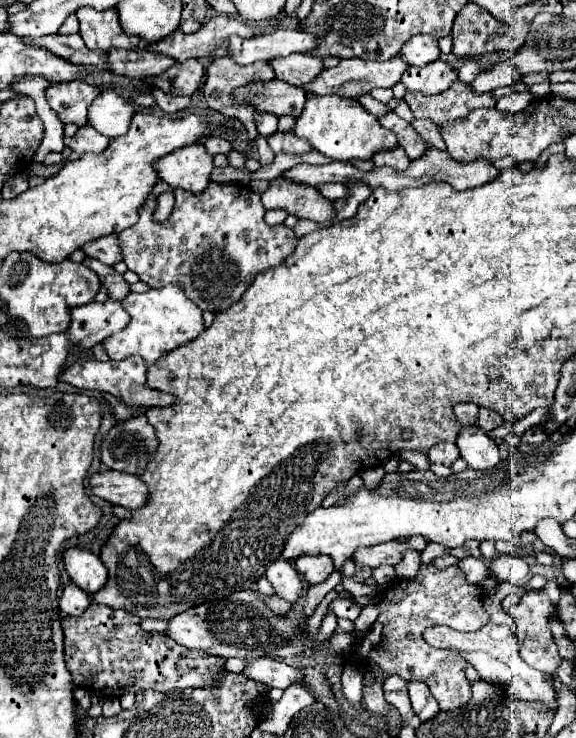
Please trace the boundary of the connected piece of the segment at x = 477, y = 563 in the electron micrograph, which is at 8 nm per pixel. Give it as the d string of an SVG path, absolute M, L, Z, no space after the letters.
M466 557L458 561L458 569L466 575L466 579L474 585L478 585L484 577L488 577L488 567L484 565L482 559L474 559L474 557Z

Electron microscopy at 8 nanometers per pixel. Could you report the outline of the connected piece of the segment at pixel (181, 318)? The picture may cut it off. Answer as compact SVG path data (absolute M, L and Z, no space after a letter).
M180 285L150 289L146 293L128 293L120 303L124 311L130 315L130 323L120 333L102 341L112 361L122 361L130 355L140 355L146 367L150 367L162 355L170 353L180 345L186 345L188 341L192 341L204 331L202 311L192 301L188 301L188 297L184 297L184 291L180 289Z

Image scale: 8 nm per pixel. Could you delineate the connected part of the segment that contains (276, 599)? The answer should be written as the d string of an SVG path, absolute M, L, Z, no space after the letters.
M272 595L272 597L264 597L264 601L268 603L268 607L270 607L274 613L280 613L280 615L288 613L288 609L291 608L291 604L278 595Z

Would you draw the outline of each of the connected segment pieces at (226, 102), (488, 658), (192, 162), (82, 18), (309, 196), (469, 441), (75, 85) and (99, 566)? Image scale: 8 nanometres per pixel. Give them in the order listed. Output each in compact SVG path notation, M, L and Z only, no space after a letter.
M230 57L214 59L214 61L208 65L208 69L206 69L204 97L206 97L208 105L210 105L214 111L224 113L224 115L228 115L228 117L234 117L234 119L242 121L244 127L246 127L246 131L248 131L248 137L254 141L254 139L260 135L258 129L256 129L256 125L254 125L254 113L256 113L256 111L252 111L252 107L248 107L248 105L236 105L236 103L232 101L232 93L234 93L236 87L242 87L242 85L246 85L246 83L252 83L252 81L272 81L272 79L274 79L274 73L272 73L272 69L270 69L268 63L238 65L238 63L234 63Z
M500 583L496 589L488 591L488 594L483 598L483 603L485 610L490 615L490 621L480 631L460 633L460 631L454 631L452 627L436 625L436 627L426 629L422 635L424 635L424 641L430 643L432 647L450 649L450 651L456 651L458 655L462 655L478 671L478 675L482 679L492 681L492 683L506 683L512 689L516 699L538 701L538 703L544 705L542 713L552 713L554 709L558 709L558 703L556 703L556 693L554 693L554 689L550 685L550 675L532 669L528 663L524 663L520 659L512 619L502 609L502 599L506 595L514 593L514 591L516 591L516 585L512 585L512 583Z
M200 141L168 153L168 157L162 157L154 165L162 181L190 193L204 191L210 183L210 171L214 169L212 155L208 155Z
M80 7L76 17L80 21L80 37L88 49L136 49L140 43L140 37L124 33L116 9L96 11L92 7Z
M282 177L274 179L270 183L270 189L264 191L260 197L266 209L284 209L298 219L312 219L324 223L334 217L332 201L324 199L316 191L316 187L298 185Z
M478 425L464 427L458 433L456 445L460 449L460 457L464 457L468 467L472 467L476 471L492 469L502 461L498 445Z
M68 81L68 83L54 83L46 91L48 105L64 123L76 123L78 127L86 125L86 109L98 95L98 87L88 85L84 81Z
M82 547L64 551L64 569L68 571L72 583L76 583L88 595L102 589L108 581L108 571L100 557Z

